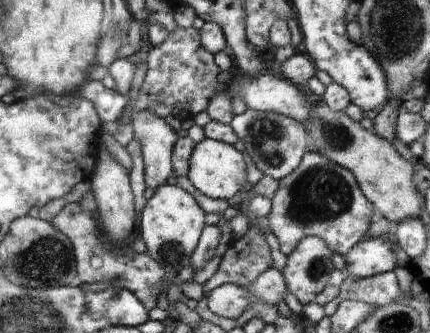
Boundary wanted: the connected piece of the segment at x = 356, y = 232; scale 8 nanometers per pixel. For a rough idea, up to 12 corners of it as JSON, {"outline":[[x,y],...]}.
{"outline":[[308,150],[279,181],[269,228],[345,256],[375,214],[354,174]]}

